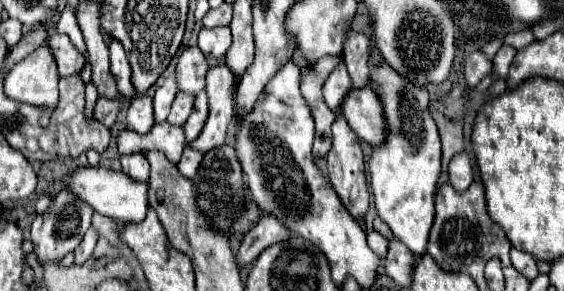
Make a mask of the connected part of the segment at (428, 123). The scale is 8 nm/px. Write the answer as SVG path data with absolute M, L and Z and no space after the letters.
M370 46L370 74L372 88L380 96L388 120L388 138L382 146L374 146L370 158L374 204L378 216L390 226L392 234L420 258L426 254L428 234L434 222L434 194L442 170L440 136L428 112L428 92L394 74L394 70L378 58L374 46Z

